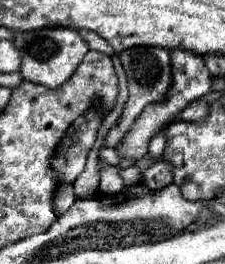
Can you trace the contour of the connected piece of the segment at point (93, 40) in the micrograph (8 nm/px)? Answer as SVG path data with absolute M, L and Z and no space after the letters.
M77 30L81 36L83 36L83 40L87 40L87 46L91 48L91 50L101 50L101 52L105 52L107 56L113 56L113 48L101 38L101 36L97 36L95 32L91 32L91 30Z

